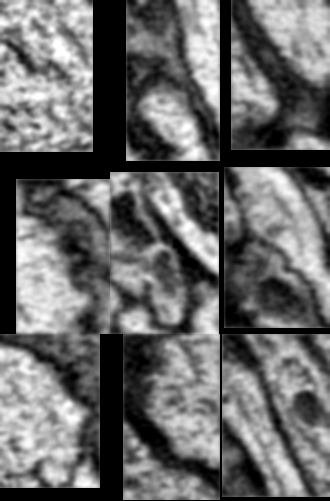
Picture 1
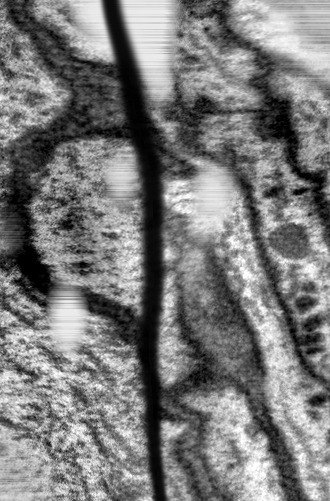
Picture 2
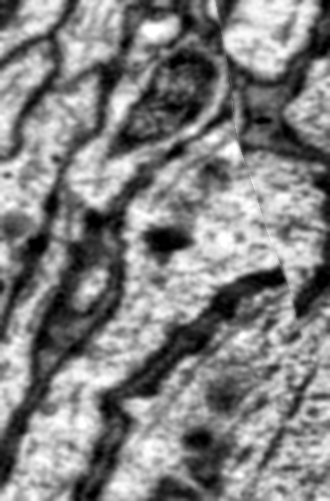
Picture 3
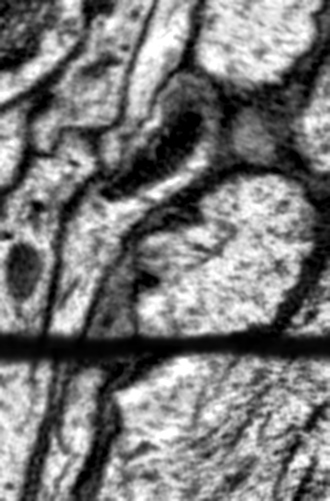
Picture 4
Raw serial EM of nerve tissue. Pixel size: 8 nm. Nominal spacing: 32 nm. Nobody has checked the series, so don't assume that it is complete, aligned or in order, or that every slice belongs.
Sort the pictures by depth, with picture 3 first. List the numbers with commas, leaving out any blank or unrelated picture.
3, 2, 4, 1

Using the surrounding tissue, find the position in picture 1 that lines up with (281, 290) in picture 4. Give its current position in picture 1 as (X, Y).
(163, 423)

